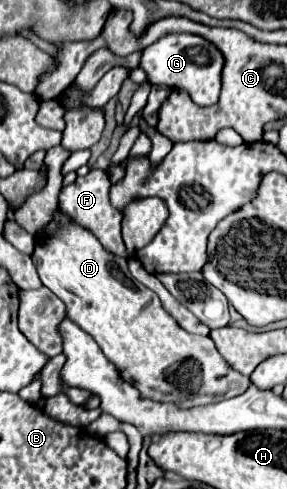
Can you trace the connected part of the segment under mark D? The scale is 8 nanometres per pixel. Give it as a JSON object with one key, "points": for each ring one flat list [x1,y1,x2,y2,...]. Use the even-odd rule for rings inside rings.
{"points":[[55,212,55,220,63,222,63,228,55,236,37,242,35,252,31,256,39,272,39,278,43,286,47,286,57,298,65,302,67,318,73,320,101,346,105,356,109,356,111,362,117,366,121,378,133,384,139,390,141,398,149,398,155,402,173,402,181,408,195,408,243,394,251,386,249,376,243,376,241,372,233,370,227,364,227,360,217,352,209,336,199,336,183,330,163,310,157,294,131,276,131,272,127,270,127,262,123,258,105,252,91,232,73,224,59,212]]}

